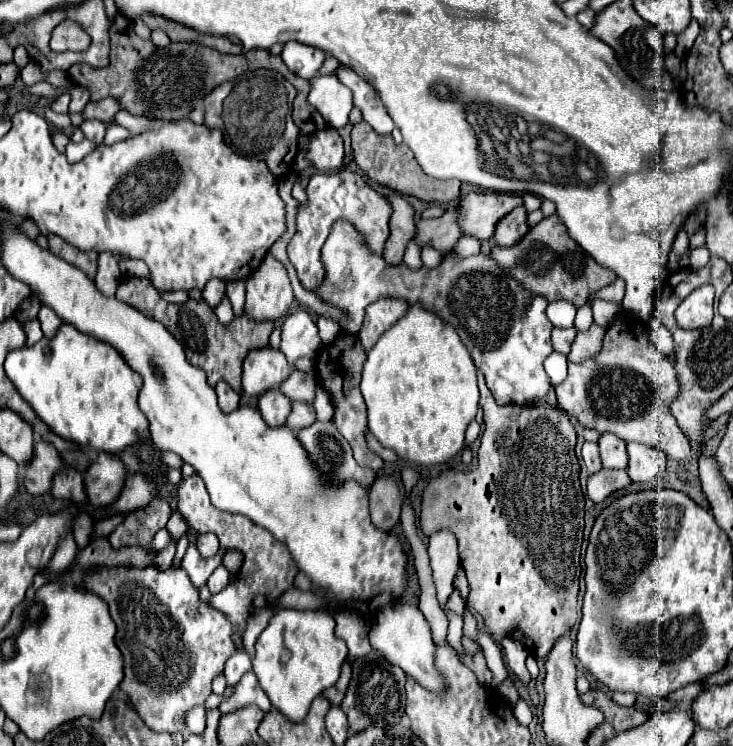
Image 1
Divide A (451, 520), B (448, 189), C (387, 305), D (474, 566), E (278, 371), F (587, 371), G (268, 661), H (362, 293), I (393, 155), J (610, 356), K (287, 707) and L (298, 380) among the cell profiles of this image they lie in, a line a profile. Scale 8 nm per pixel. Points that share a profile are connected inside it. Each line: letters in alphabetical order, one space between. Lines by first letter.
A D
B I
C
E
F J
G K
H
L

